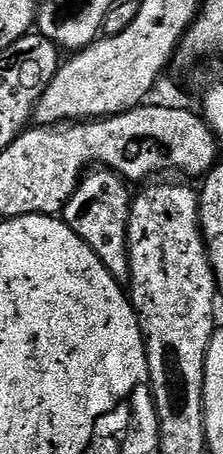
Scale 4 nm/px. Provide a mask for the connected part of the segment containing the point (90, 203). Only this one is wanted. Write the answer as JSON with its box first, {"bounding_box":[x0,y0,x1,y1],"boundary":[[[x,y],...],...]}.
{"bounding_box":[62,168,133,280],"boundary":[[[96,168],[80,179],[80,186],[62,211],[66,225],[98,255],[117,280],[127,279],[132,272],[128,259],[128,221],[132,215],[133,195],[128,194],[128,189],[129,183],[119,174]]]}

